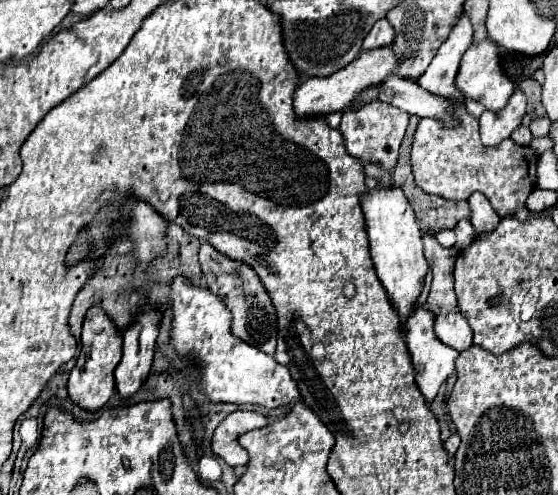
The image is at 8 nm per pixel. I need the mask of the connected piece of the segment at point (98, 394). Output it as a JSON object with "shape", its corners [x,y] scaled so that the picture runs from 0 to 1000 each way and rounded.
{"shape":[[[165,620],[154,632],[147,681],[143,681],[143,717],[136,725],[133,745],[122,766],[122,798],[133,818],[158,834],[172,834],[183,826],[194,806],[204,798],[204,745],[219,721],[219,677],[204,661],[204,653],[190,640],[190,632],[176,620]]]}

